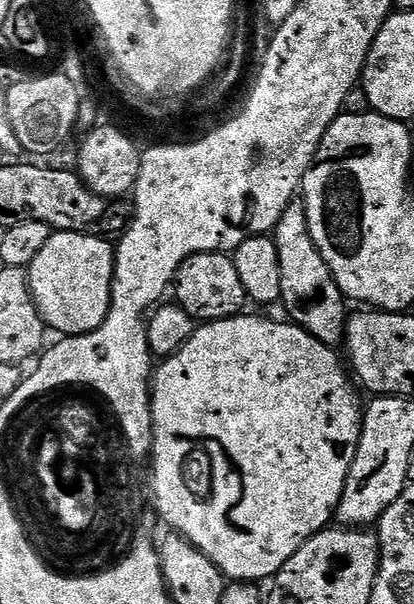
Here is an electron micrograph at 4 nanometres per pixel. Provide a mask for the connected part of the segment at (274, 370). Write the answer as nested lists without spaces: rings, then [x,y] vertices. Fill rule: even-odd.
[[[250,314],[218,319],[215,323],[202,323],[188,341],[188,345],[184,345],[184,349],[157,364],[152,377],[152,503],[158,506],[158,511],[162,514],[163,521],[170,526],[171,532],[183,535],[190,543],[196,544],[222,570],[227,580],[240,583],[254,583],[259,581],[258,579],[273,580],[288,561],[288,557],[292,557],[292,553],[300,550],[316,532],[325,531],[331,526],[338,510],[338,502],[346,488],[352,461],[358,452],[358,443],[362,440],[364,420],[363,404],[358,404],[359,388],[347,364],[346,367],[342,364],[335,348],[312,337],[304,328],[293,322],[277,323],[274,319],[261,319],[258,315]]]

